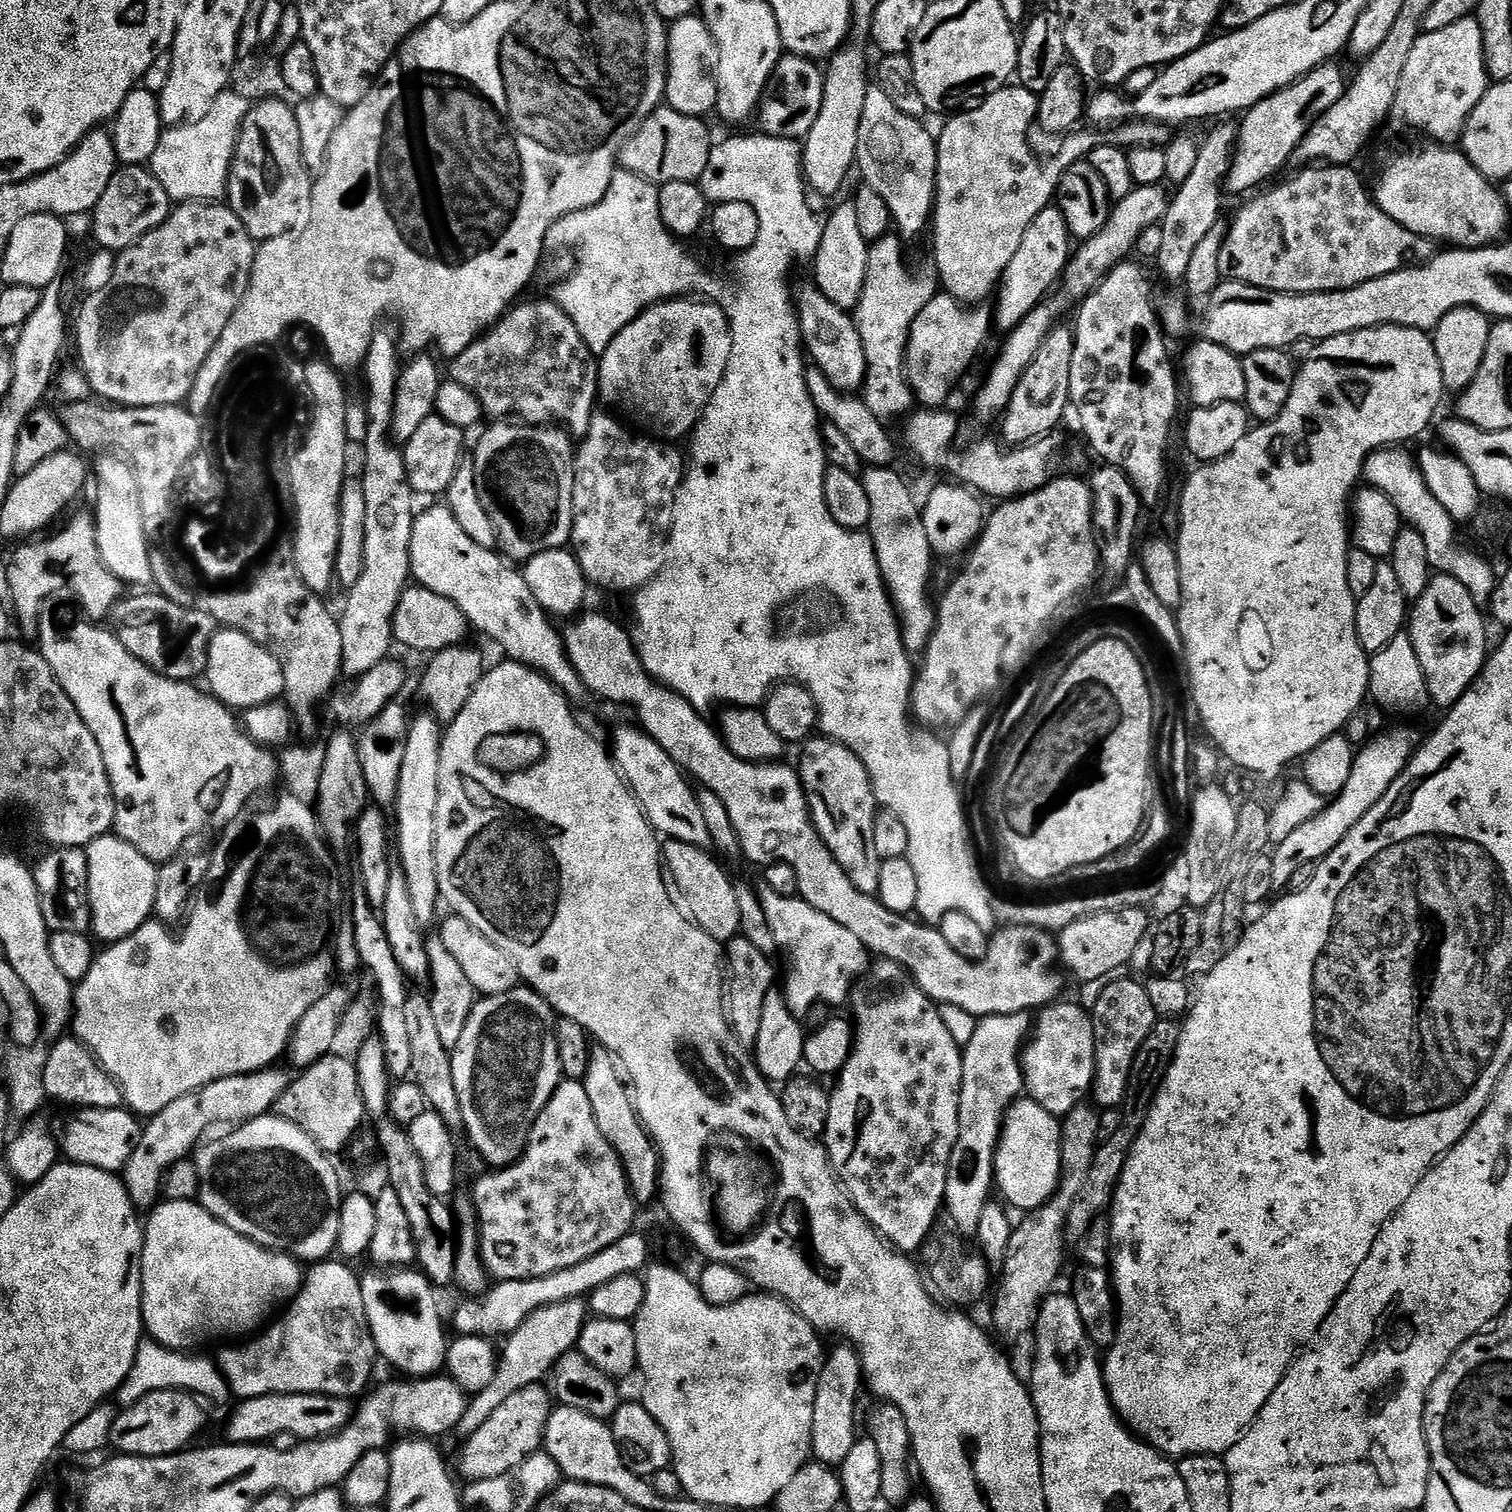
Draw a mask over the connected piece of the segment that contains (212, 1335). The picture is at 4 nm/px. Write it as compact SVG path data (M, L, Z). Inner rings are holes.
M165 1199L151 1209L149 1216L152 1217L146 1220L144 1253L140 1259L140 1305L147 1335L162 1346L196 1350L199 1344L208 1344L211 1340L224 1340L227 1336L247 1337L265 1327L275 1308L283 1309L300 1293L306 1275L301 1261L287 1252L274 1252L247 1240L211 1216L196 1200Z

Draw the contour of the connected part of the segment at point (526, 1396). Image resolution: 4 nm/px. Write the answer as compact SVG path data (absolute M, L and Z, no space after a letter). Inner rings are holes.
M531 1384L510 1394L510 1398L506 1398L506 1402L502 1402L502 1406L498 1406L498 1410L494 1410L494 1414L490 1414L490 1418L486 1418L486 1422L482 1422L482 1426L478 1426L478 1430L474 1430L474 1434L470 1434L463 1441L464 1449L460 1452L460 1472L465 1476L464 1480L469 1482L502 1478L503 1475L514 1473L516 1468L522 1466L525 1459L539 1453L544 1443L546 1422L550 1418L553 1407L549 1389L540 1384Z

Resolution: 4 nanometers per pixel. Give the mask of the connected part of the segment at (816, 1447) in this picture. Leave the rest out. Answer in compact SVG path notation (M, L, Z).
M840 1346L823 1357L814 1394L812 1456L819 1463L838 1466L856 1445L856 1395L862 1392L860 1356L850 1346Z

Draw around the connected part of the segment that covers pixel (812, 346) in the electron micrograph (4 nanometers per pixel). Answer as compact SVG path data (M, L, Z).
M814 282L795 285L792 303L800 323L800 339L810 360L812 356L811 363L826 374L826 382L830 382L830 386L839 392L859 393L864 386L867 362L853 317L845 309L834 306L834 302L830 302L830 298L826 298Z

